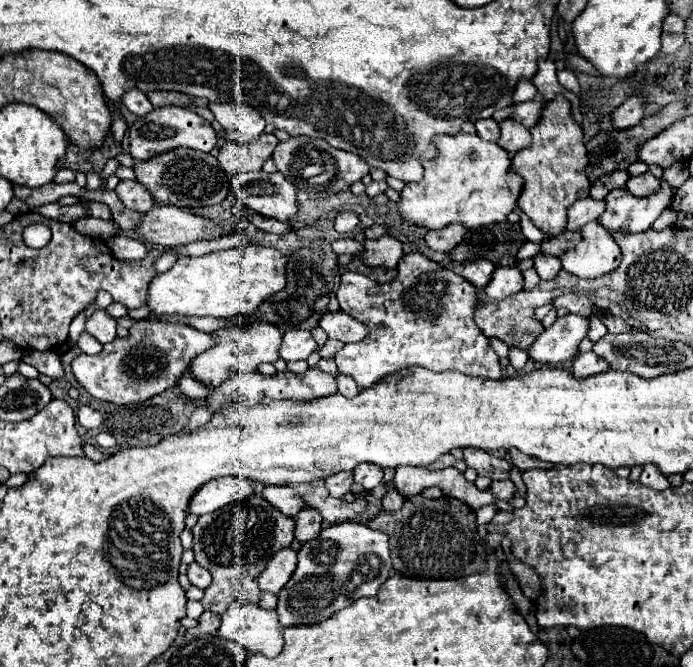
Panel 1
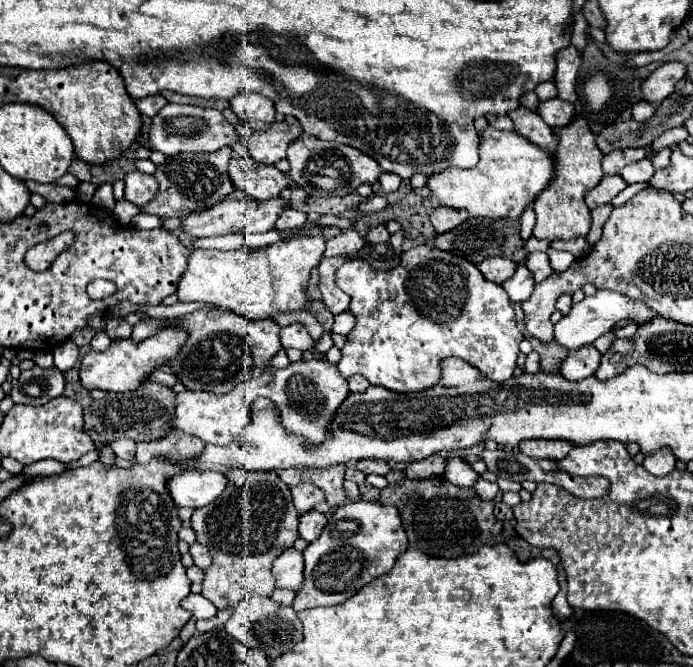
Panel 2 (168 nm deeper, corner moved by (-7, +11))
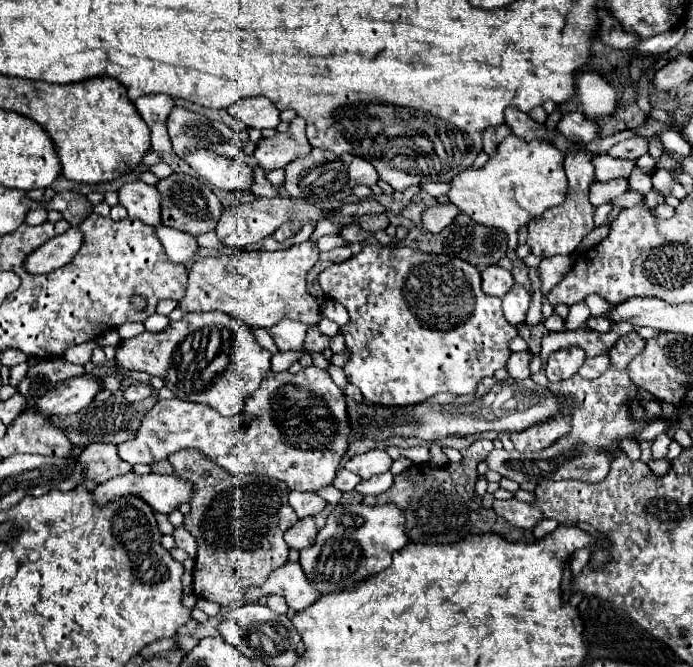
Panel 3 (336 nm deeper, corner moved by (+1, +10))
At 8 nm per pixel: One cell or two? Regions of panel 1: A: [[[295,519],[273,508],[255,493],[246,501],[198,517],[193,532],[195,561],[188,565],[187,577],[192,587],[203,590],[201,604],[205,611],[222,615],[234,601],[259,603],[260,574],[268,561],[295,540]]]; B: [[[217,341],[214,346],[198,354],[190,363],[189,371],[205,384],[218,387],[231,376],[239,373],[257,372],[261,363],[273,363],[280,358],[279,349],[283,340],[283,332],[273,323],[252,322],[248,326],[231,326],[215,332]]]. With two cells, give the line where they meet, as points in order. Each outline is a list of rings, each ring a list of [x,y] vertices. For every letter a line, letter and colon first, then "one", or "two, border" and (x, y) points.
A: two, border (194, 561), (211, 576), (209, 584), (202, 589)
B: one

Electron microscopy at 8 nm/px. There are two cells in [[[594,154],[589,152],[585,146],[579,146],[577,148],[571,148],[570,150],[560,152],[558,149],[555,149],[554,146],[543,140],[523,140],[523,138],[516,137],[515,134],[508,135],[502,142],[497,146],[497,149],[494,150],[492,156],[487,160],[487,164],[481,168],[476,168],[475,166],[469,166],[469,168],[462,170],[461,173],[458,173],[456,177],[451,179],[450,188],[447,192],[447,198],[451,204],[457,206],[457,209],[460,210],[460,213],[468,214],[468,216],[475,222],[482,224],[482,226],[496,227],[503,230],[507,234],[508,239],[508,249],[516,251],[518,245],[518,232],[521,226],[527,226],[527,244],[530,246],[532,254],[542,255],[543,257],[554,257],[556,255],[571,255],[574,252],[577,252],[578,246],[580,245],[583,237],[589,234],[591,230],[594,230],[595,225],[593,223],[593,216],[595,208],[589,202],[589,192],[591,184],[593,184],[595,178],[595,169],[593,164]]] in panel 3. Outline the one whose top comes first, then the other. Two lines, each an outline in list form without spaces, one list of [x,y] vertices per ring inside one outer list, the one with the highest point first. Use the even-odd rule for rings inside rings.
[[[512,133],[498,144],[485,166],[481,168],[469,166],[452,178],[446,196],[451,204],[457,206],[460,213],[468,214],[473,221],[482,224],[482,226],[503,230],[507,234],[508,249],[516,251],[519,246],[519,228],[527,225],[530,218],[540,217],[540,214],[546,212],[548,208],[563,203],[568,185],[563,161],[564,152],[555,149],[548,142],[537,139],[527,141]]]
[[[585,146],[571,148],[564,153],[564,169],[568,181],[567,191],[562,204],[548,208],[540,217],[530,218],[527,223],[527,244],[532,254],[543,257],[554,257],[556,255],[571,255],[577,252],[583,237],[594,230],[593,216],[595,208],[589,202],[591,184],[595,178],[593,164],[594,154],[589,152]]]

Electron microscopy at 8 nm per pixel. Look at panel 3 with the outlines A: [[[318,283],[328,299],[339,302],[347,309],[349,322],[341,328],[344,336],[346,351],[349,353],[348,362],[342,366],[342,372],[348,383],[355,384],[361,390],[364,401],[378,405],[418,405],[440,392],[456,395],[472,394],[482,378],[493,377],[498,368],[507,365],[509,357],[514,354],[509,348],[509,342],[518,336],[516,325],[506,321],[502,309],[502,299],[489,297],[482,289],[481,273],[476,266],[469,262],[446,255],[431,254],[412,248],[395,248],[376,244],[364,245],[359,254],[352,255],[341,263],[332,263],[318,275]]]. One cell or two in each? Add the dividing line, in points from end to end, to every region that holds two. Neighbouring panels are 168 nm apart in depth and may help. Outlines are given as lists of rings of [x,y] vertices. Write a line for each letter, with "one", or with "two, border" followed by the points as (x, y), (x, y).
A: one

